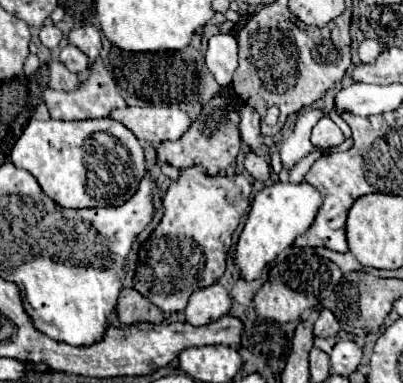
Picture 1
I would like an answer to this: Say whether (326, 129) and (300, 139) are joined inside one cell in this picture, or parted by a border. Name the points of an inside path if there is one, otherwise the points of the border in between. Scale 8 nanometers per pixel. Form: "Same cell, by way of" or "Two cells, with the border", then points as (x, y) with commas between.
Two cells, with the border (317, 149), (311, 144), (312, 129), (326, 115)

